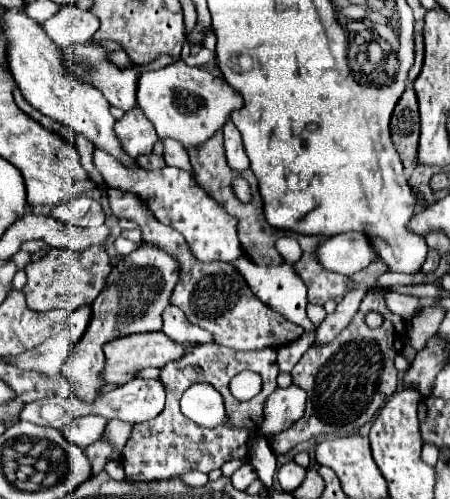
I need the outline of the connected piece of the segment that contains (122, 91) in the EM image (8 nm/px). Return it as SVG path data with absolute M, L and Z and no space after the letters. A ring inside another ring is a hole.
M89 42L79 44L79 46L71 46L63 52L65 52L65 60L67 60L67 66L69 66L73 78L83 78L83 80L91 82L93 86L97 86L103 92L103 96L107 98L107 102L115 108L121 108L121 110L127 112L135 106L135 90L137 90L135 86L137 86L137 78L139 78L139 74L135 70L131 70L131 68L121 70L121 68L105 62L107 50L91 46Z

